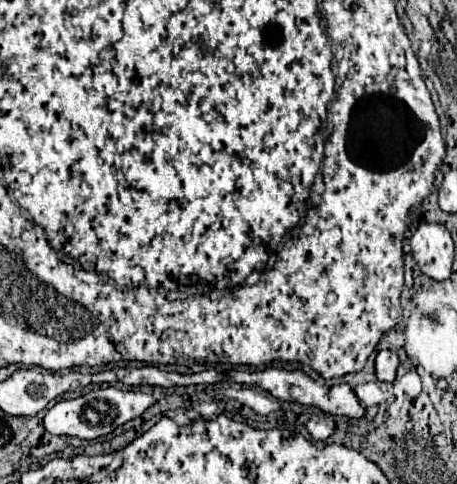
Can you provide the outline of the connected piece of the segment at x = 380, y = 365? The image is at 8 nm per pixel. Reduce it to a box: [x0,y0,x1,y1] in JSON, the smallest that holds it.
[375,350,399,382]

